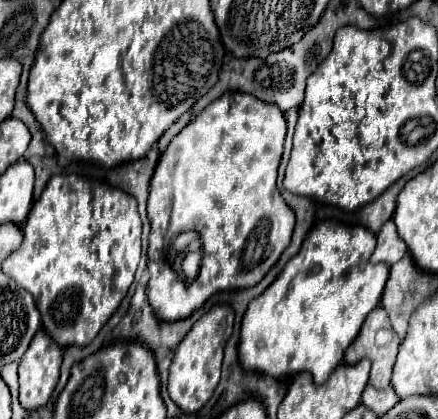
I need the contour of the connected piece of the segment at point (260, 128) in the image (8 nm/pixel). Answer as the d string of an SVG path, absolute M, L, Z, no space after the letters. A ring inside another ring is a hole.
M227 92L207 106L169 142L151 178L147 204L151 218L147 250L147 268L151 278L147 298L157 320L185 320L215 292L241 290L259 284L289 246L295 214L281 198L275 184L285 130L283 112L275 104L243 92ZM187 258L193 260L189 262L191 268L185 266ZM195 268L197 274L189 274Z

